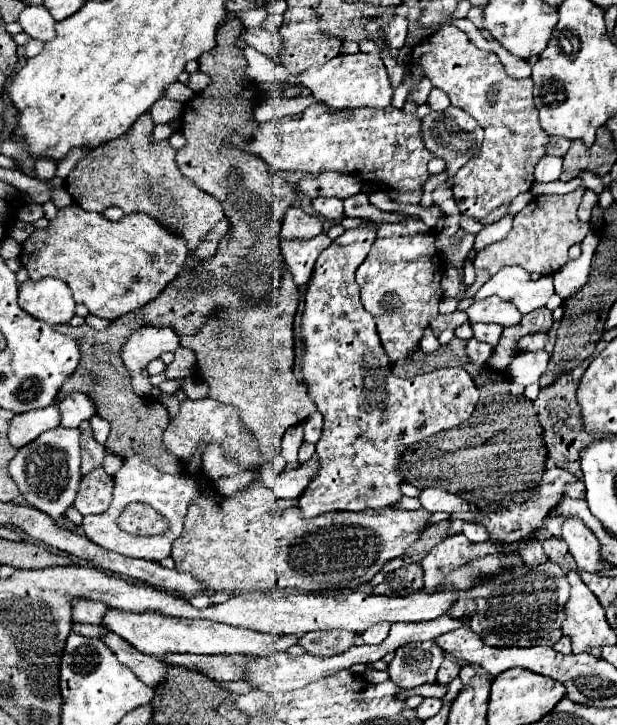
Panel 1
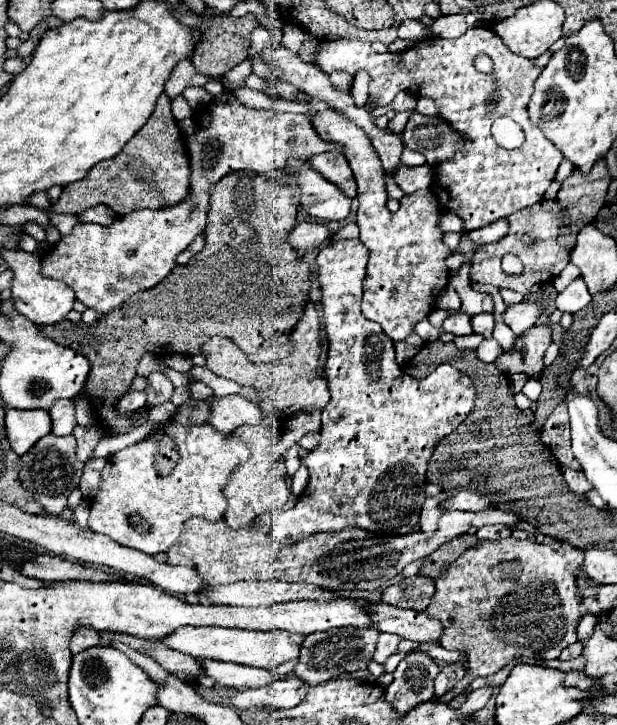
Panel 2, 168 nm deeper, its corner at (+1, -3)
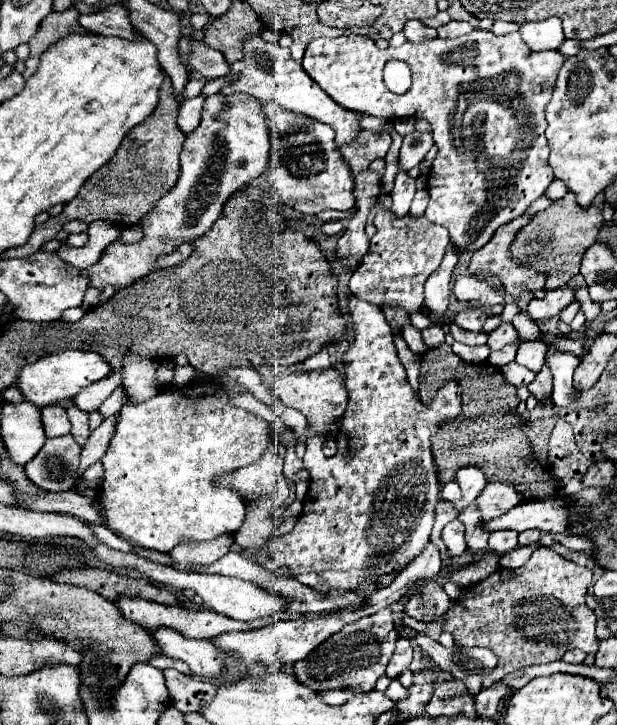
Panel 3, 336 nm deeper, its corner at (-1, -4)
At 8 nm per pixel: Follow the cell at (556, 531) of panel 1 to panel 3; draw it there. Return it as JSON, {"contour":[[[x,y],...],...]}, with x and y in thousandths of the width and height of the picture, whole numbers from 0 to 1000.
{"contour":[[[872,756],[859,772],[836,783],[810,783],[804,792],[794,792],[788,800],[752,811],[749,819],[733,830],[729,841],[720,850],[716,866],[736,877],[736,888],[742,891],[784,891],[804,899],[807,916],[804,921],[781,938],[781,949],[794,949],[804,938],[817,935],[820,930],[859,919],[859,916],[882,916],[908,910],[921,897],[940,894],[947,899],[969,897],[969,880],[963,872],[966,850],[950,836],[950,817],[959,803],[959,786],[940,781],[911,764],[898,761],[895,756]]]}

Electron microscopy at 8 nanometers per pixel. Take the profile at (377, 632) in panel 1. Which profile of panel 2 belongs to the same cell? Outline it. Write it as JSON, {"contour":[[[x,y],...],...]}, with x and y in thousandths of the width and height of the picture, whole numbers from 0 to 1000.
{"contour":[[[619,873],[616,881],[613,881],[613,890],[609,890],[609,903],[606,903],[606,912],[609,914],[622,914],[632,903],[639,903],[645,898],[645,887],[648,887],[648,876],[635,876],[635,873]]]}

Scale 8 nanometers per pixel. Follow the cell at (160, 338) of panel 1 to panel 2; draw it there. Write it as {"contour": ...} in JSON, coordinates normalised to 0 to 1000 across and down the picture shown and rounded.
{"contour":[[[233,539],[204,542],[204,545],[191,553],[191,559],[188,559],[188,570],[191,570],[191,572],[207,572],[207,570],[233,561],[237,553],[240,553],[240,550],[237,550],[237,542],[233,542]]]}

